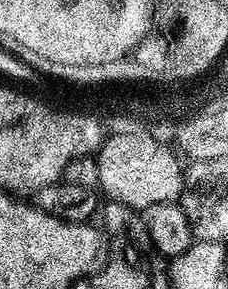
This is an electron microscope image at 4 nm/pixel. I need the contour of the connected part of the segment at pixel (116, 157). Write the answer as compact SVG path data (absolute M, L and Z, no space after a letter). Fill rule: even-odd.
M124 135L122 139L112 139L112 143L95 156L95 160L99 190L104 190L113 203L143 209L180 198L185 172L182 167L180 171L181 160L171 147L144 139L144 135Z

